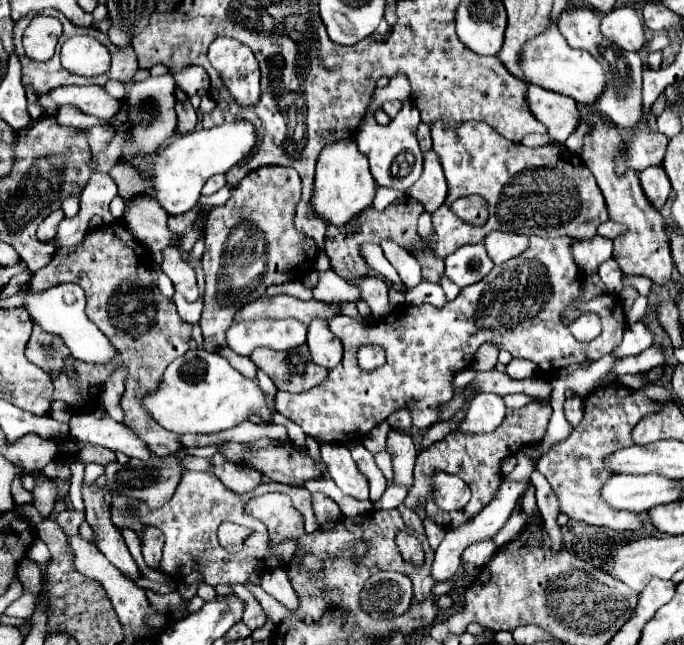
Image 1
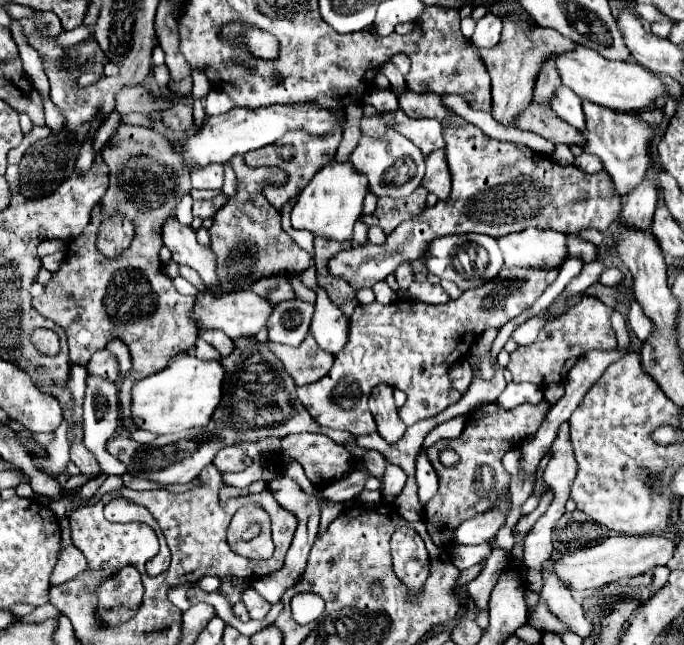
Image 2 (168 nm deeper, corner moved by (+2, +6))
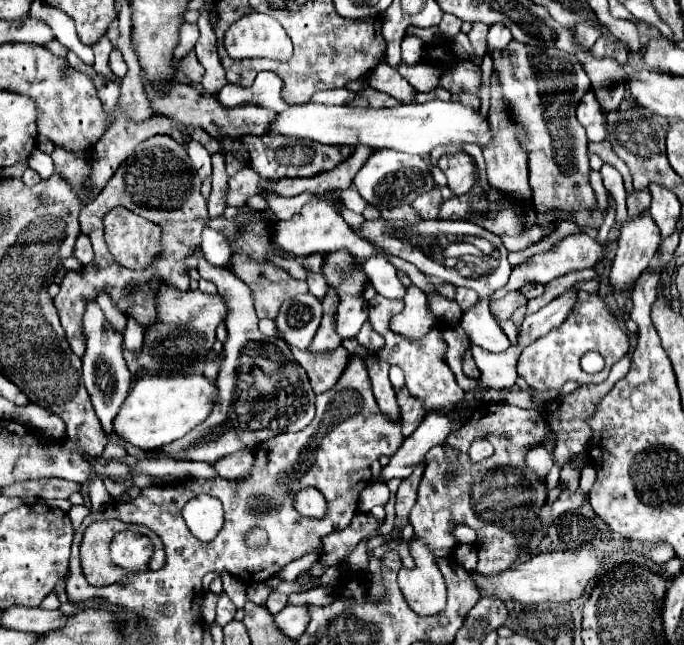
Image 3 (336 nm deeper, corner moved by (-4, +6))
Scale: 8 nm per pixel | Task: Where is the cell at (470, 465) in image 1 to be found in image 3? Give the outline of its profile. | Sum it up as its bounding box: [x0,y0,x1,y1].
[409,403,551,575]

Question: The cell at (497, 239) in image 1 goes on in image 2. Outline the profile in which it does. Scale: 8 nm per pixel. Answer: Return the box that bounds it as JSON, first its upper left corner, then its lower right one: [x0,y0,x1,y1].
[497,229,567,267]

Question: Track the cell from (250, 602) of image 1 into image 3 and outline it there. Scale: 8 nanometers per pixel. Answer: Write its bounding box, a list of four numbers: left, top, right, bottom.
[267,591,287,613]

